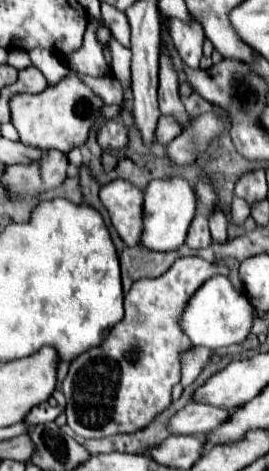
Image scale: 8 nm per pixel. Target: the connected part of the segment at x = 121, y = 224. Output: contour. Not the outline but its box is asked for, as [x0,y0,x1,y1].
[99,180,143,246]

